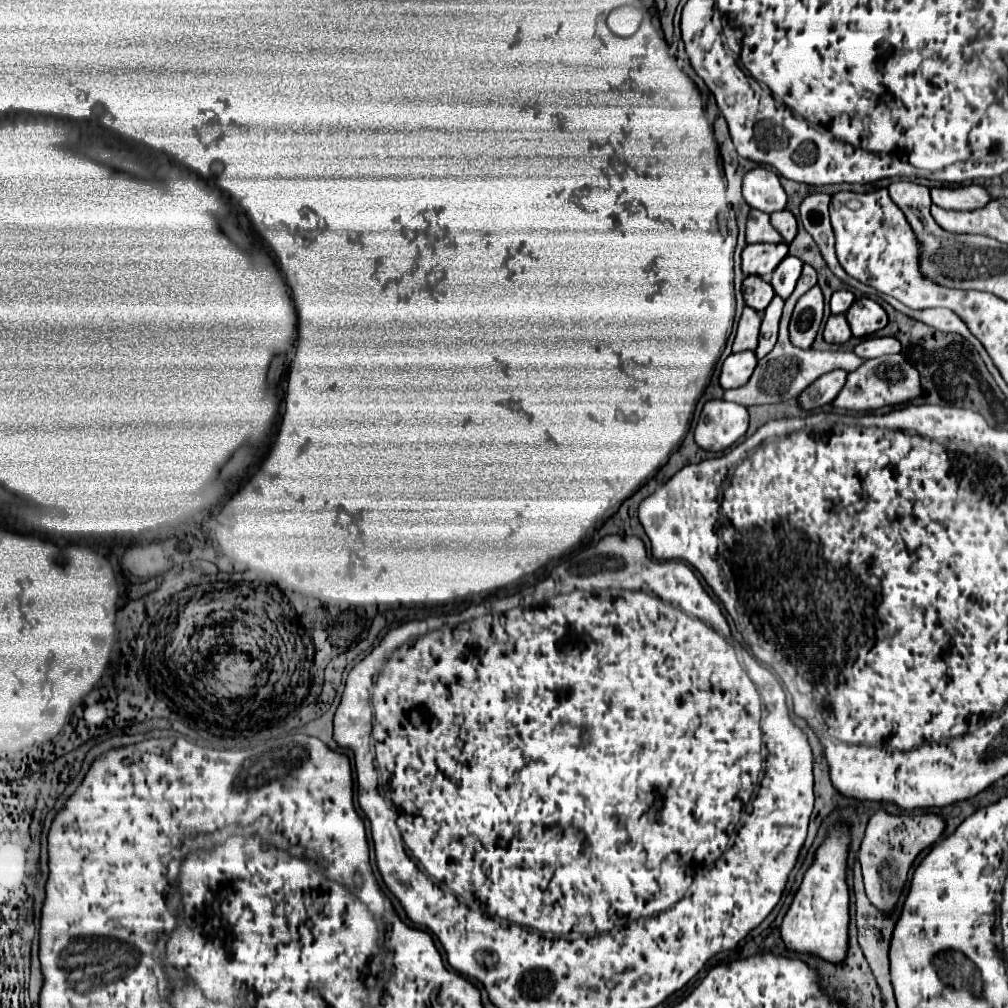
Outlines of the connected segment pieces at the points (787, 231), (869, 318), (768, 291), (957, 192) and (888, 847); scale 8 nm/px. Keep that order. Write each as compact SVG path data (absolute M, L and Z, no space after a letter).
M780 210L780 212L770 214L770 220L772 220L772 226L784 238L784 242L790 244L796 236L796 218L794 218L794 214L790 210Z
M858 298L846 312L846 318L854 336L870 336L888 322L884 308L870 298Z
M746 276L742 290L744 290L746 304L758 312L762 312L770 304L770 300L774 298L772 284L766 282L762 276Z
M978 184L960 186L960 188L932 188L932 202L946 210L978 210L990 202L986 188Z
M880 810L870 818L860 852L858 852L858 860L862 864L866 896L876 908L890 912L896 906L912 862L924 848L932 846L938 840L942 830L944 830L944 820L934 814L894 816Z

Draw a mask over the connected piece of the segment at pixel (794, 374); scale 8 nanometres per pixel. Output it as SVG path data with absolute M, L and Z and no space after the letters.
M784 306L782 317L779 324L778 339L774 350L758 360L758 366L752 374L752 378L734 390L726 390L724 400L730 402L738 402L742 406L752 406L752 404L776 404L776 402L784 402L790 398L796 398L804 388L808 388L814 380L818 380L822 374L836 370L836 368L844 368L848 372L856 370L864 360L858 358L854 352L820 352L820 350L798 350L798 346L794 346L790 342L790 334L788 334L788 322L790 322L792 310L790 306Z

